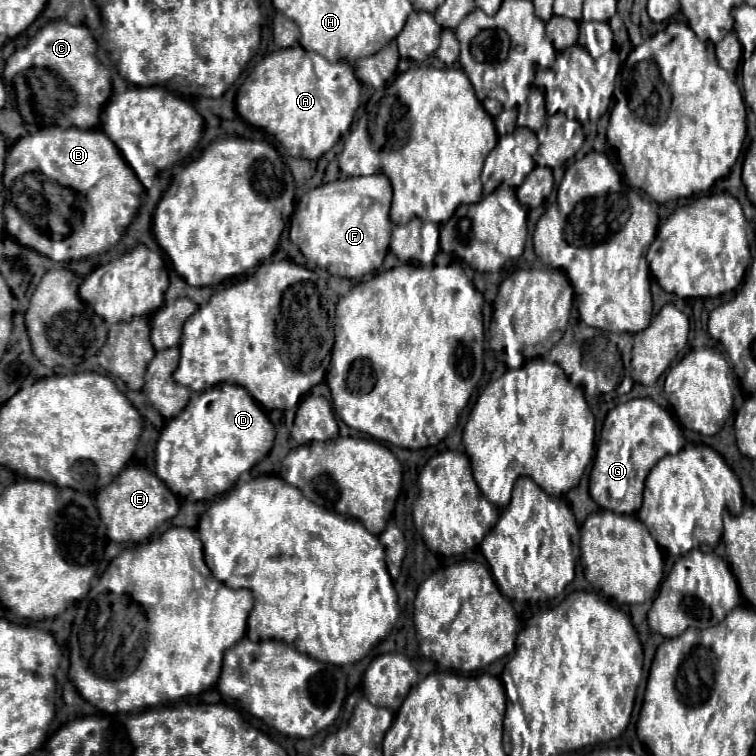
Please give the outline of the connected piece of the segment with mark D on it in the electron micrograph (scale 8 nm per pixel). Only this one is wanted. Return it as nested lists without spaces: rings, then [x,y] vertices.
[[[213,386],[201,394],[193,394],[187,408],[179,416],[166,422],[155,446],[155,472],[181,498],[203,500],[209,496],[217,496],[227,492],[243,472],[251,470],[267,456],[273,446],[273,438],[275,428],[269,422],[267,410],[259,406],[259,402],[243,386]]]

